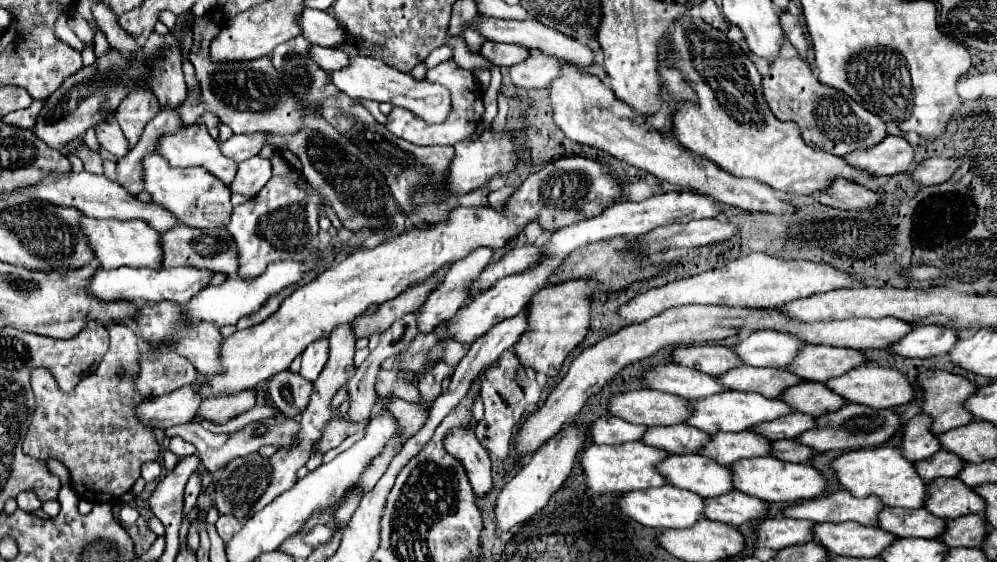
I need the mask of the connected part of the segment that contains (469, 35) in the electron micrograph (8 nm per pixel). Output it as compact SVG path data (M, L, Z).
M464 29L462 37L464 37L464 41L466 41L466 47L468 47L470 53L474 53L474 55L480 53L482 43L486 41L486 37L482 37L482 33L478 33L476 29Z

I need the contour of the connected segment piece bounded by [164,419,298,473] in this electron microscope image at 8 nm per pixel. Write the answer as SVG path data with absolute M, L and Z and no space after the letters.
M262 419L262 421L250 423L250 425L242 427L242 429L238 429L236 433L230 433L230 435L214 435L214 433L208 433L197 422L175 425L166 429L164 432L168 438L180 436L185 441L194 443L196 449L198 449L198 457L202 457L202 463L204 463L206 471L214 473L220 467L224 467L230 459L236 459L240 455L250 455L250 453L258 451L262 445L274 443L274 445L278 445L282 449L282 447L286 447L286 443L290 443L290 439L292 439L292 445L294 445L296 431L298 431L298 421L292 421L292 425L290 423L280 425L274 419Z

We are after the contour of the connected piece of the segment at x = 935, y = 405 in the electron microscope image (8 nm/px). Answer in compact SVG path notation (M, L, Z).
M934 369L920 371L916 381L924 391L922 411L932 417L932 433L946 433L974 421L970 413L962 407L964 399L976 391L976 387L968 379Z

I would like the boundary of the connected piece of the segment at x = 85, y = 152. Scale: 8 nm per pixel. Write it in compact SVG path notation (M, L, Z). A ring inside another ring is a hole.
M82 147L82 149L76 151L76 155L84 161L84 169L86 169L86 171L90 171L90 173L98 173L98 175L102 173L102 159L100 159L98 153L90 151L88 147Z

